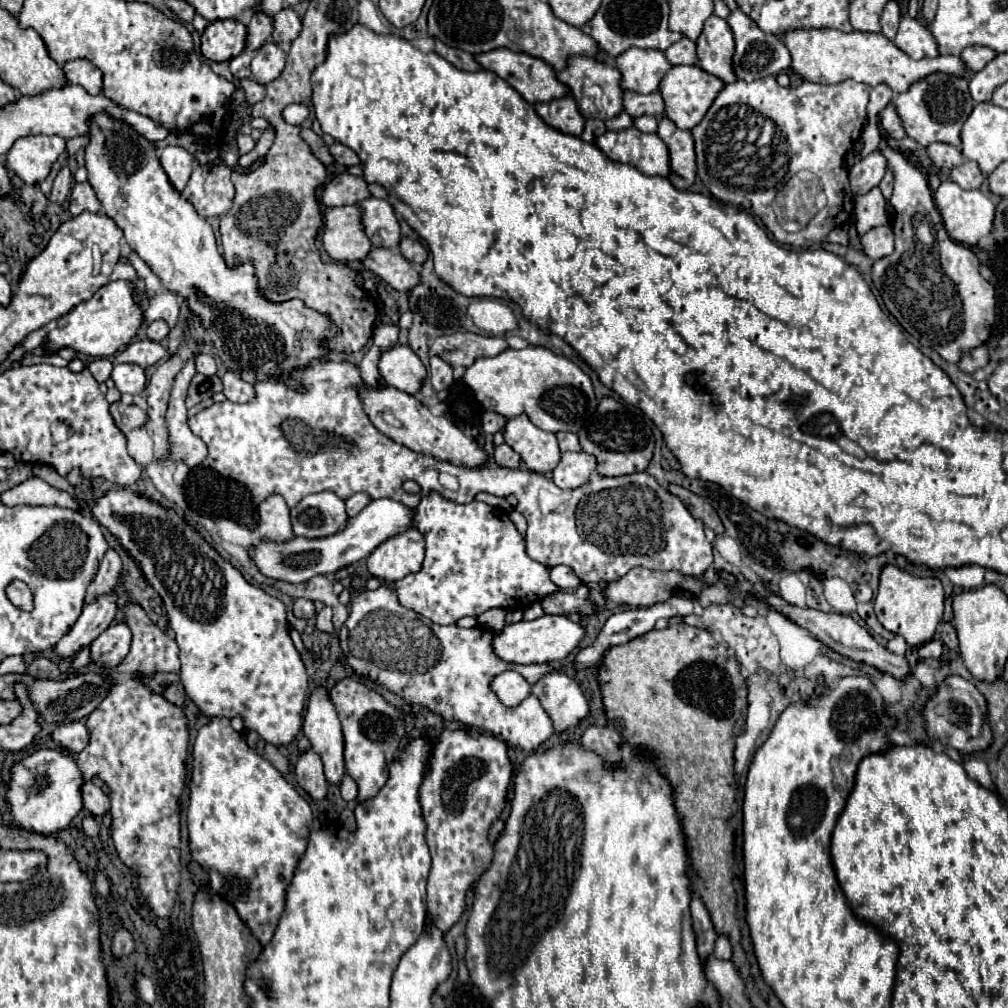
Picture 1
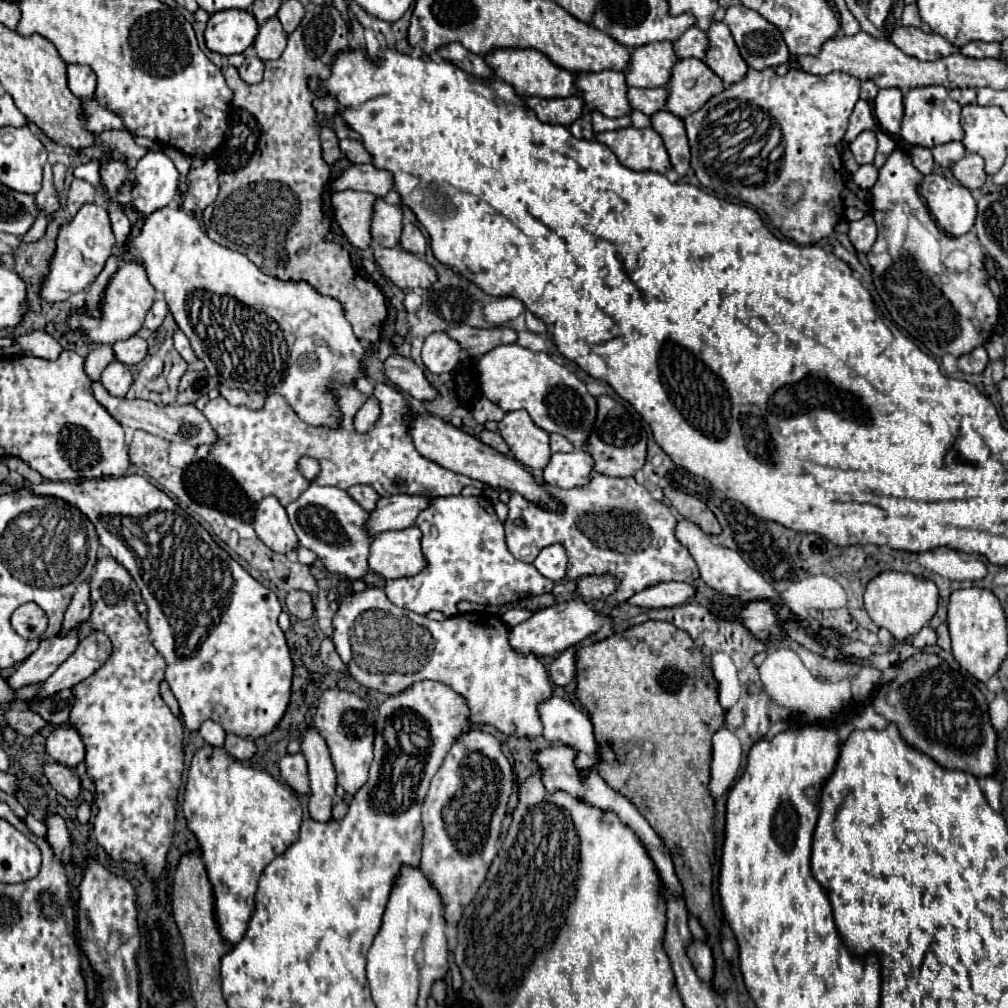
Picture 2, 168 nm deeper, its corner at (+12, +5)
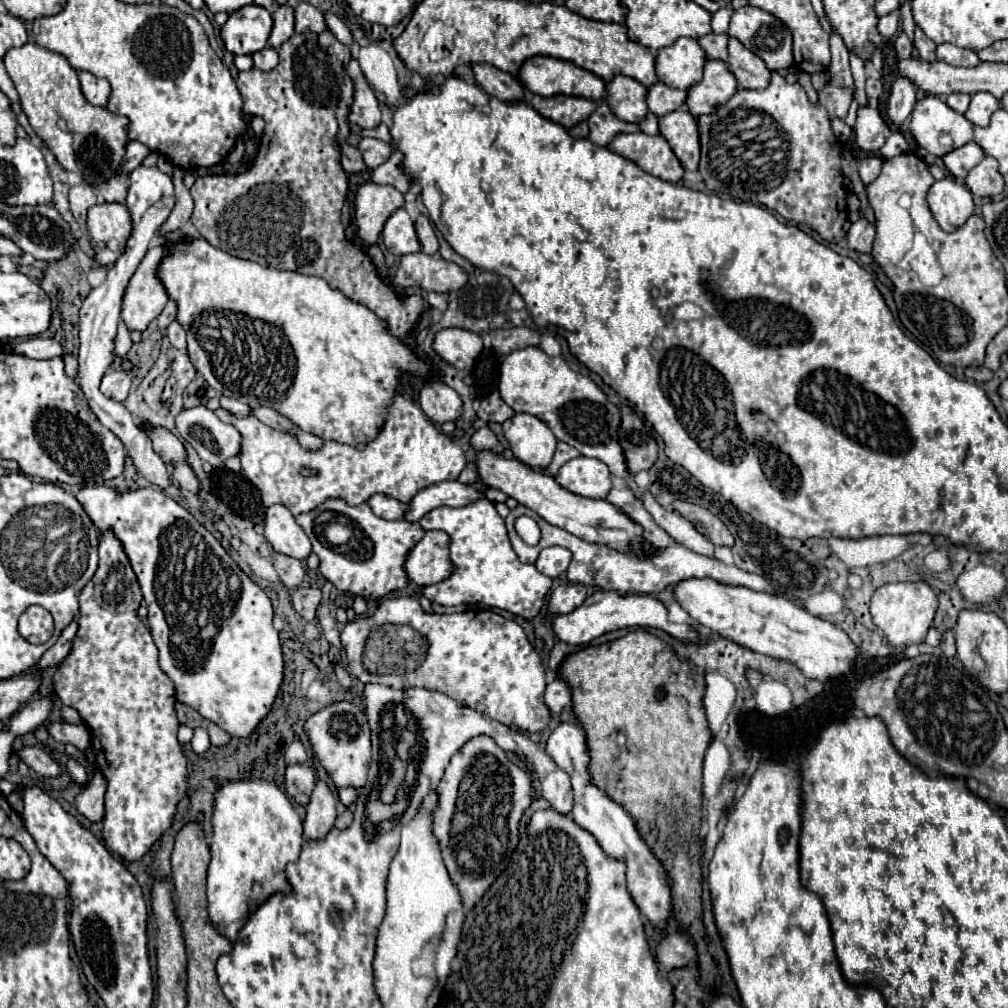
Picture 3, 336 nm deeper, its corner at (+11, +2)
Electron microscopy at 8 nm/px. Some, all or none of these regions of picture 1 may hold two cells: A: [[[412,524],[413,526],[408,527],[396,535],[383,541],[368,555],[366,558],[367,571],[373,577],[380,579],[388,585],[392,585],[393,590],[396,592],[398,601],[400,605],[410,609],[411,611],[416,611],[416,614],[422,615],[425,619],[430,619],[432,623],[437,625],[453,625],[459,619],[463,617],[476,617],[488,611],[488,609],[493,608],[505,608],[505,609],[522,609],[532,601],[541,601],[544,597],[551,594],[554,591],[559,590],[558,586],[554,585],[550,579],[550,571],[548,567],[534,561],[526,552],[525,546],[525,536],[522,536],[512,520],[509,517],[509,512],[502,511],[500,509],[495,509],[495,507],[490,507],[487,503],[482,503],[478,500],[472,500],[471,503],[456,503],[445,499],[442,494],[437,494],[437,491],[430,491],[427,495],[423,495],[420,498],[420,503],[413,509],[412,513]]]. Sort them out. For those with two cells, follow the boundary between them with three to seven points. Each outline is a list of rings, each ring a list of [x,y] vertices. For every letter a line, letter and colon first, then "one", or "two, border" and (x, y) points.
A: two, border (413, 525), (424, 540), (424, 556), (421, 566), (417, 571), (406, 574), (391, 584)

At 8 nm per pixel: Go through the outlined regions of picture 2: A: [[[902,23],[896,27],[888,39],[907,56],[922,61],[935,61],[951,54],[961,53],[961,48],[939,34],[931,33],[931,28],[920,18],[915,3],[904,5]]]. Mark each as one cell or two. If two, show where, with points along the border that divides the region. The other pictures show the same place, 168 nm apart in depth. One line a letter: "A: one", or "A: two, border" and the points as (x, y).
A: two, border (900, 25), (919, 27), (926, 33), (930, 33)

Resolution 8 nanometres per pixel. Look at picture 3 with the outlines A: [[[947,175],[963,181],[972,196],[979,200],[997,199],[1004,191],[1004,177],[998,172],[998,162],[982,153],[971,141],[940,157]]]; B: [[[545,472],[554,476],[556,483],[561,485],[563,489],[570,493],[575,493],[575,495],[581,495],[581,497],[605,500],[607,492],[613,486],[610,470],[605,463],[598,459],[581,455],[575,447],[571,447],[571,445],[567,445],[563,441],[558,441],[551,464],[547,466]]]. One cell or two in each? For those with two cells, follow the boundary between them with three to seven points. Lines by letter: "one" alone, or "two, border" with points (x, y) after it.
A: two, border (986, 156), (965, 175), (964, 180)
B: two, border (581, 455), (569, 458), (553, 475)

